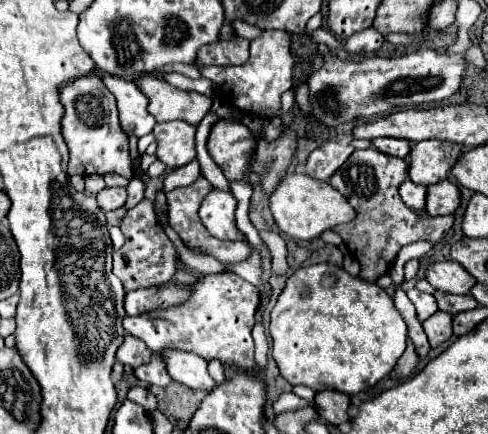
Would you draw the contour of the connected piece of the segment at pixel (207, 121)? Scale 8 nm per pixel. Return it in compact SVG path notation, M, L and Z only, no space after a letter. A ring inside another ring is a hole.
M211 111L207 113L207 117L197 125L197 161L201 163L201 173L213 183L213 187L221 189L221 191L229 191L229 181L225 179L225 175L221 173L221 169L215 165L215 161L209 157L207 153L207 135L209 129L219 121L219 117Z

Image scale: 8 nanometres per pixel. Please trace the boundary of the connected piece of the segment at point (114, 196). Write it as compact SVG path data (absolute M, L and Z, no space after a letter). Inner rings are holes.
M105 187L103 191L97 193L97 203L99 203L99 209L101 211L115 211L119 207L125 205L125 199L127 199L127 191L121 189L121 187Z

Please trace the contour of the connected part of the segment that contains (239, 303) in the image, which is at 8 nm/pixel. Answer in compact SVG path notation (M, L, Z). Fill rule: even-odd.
M215 273L201 277L189 295L189 299L181 305L165 310L155 310L137 317L125 317L123 329L139 339L151 349L151 361L137 367L135 375L151 385L167 387L171 383L171 375L167 371L167 363L163 359L165 349L189 351L197 353L203 359L221 359L239 361L239 365L255 365L253 361L253 337L251 329L255 325L255 311L259 307L259 291L251 283L243 281L233 273Z

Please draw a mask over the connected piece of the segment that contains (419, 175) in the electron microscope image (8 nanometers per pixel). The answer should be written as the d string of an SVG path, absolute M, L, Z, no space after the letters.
M429 139L415 143L409 157L409 177L417 185L435 185L447 179L463 149L457 143Z

